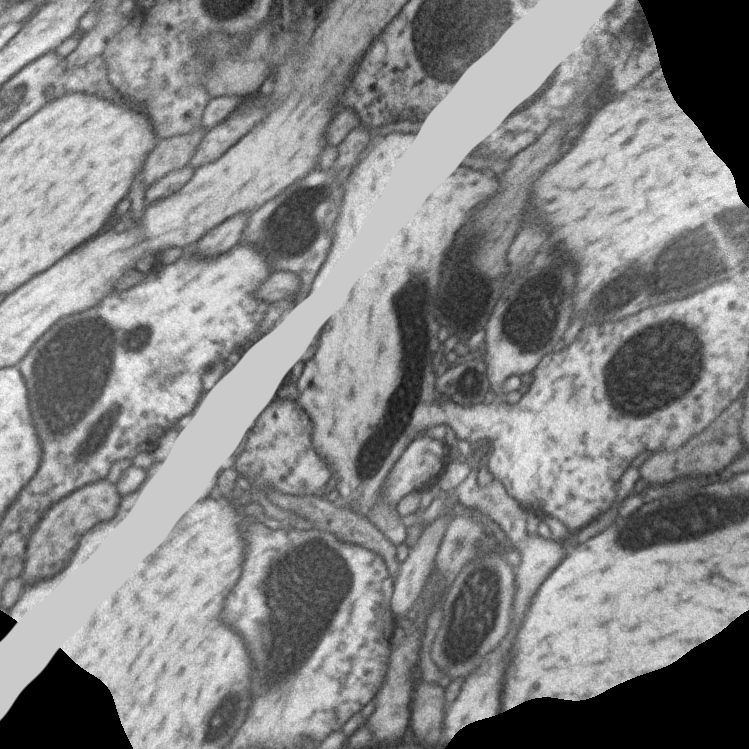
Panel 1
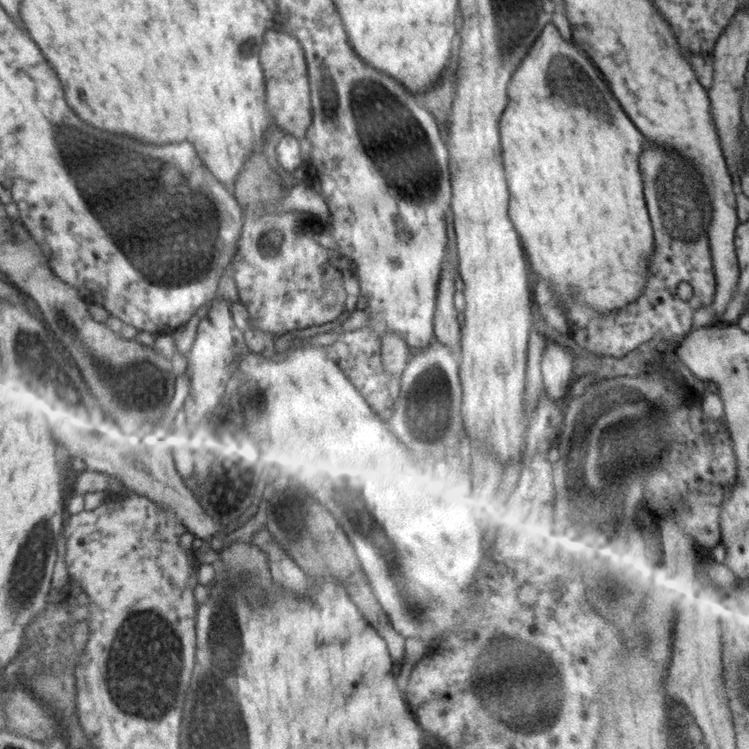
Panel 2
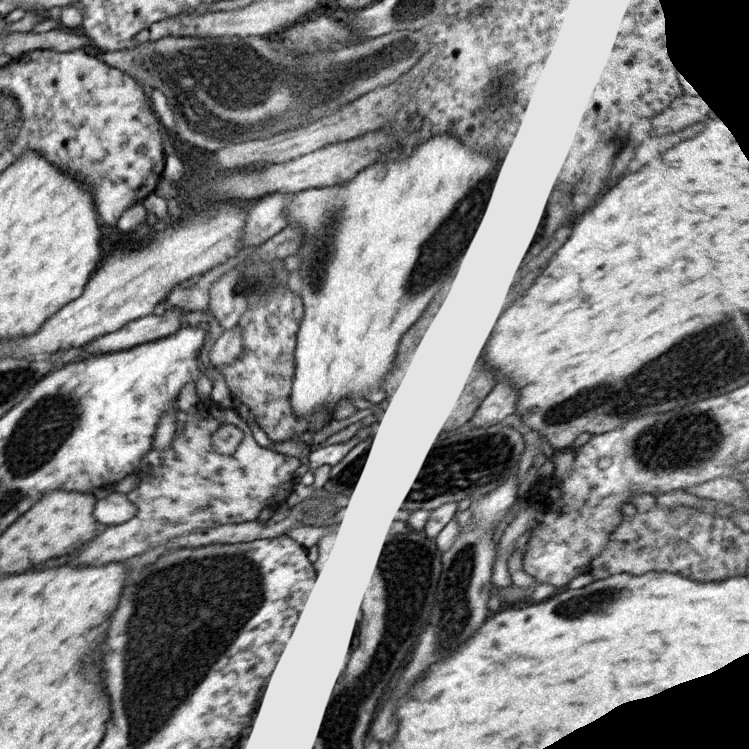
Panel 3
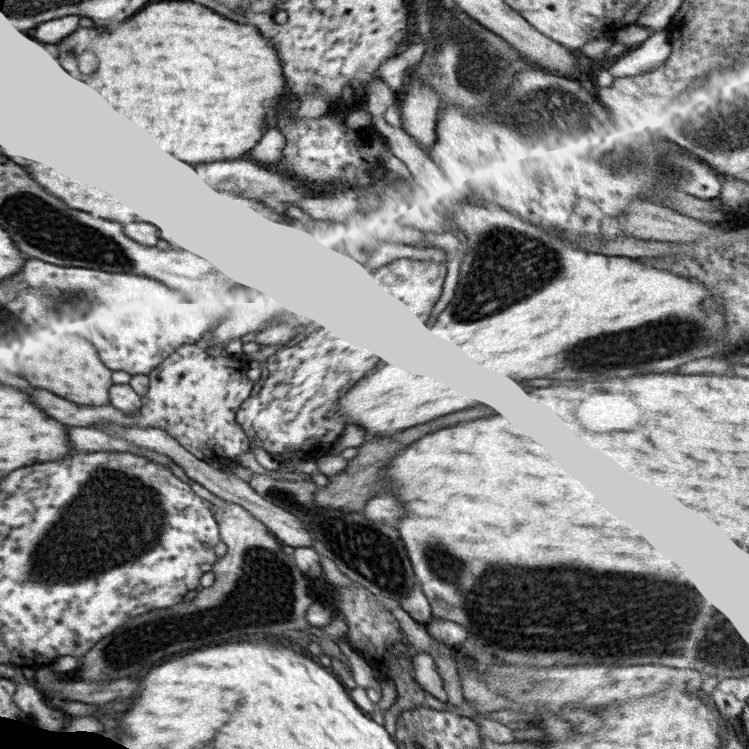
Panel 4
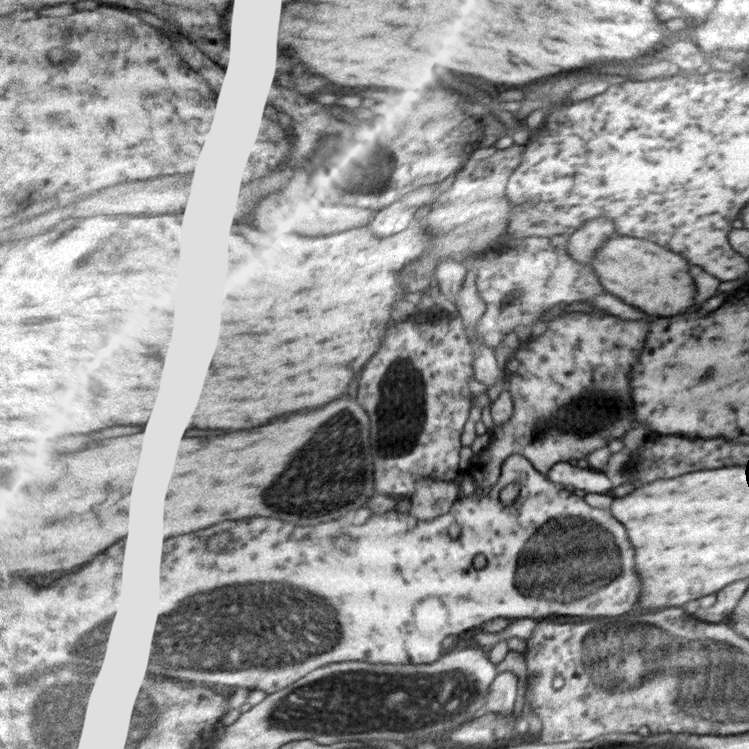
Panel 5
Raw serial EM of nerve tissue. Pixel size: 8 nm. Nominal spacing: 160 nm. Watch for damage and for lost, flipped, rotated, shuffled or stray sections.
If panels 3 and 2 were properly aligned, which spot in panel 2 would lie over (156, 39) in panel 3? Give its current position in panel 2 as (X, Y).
(696, 387)

